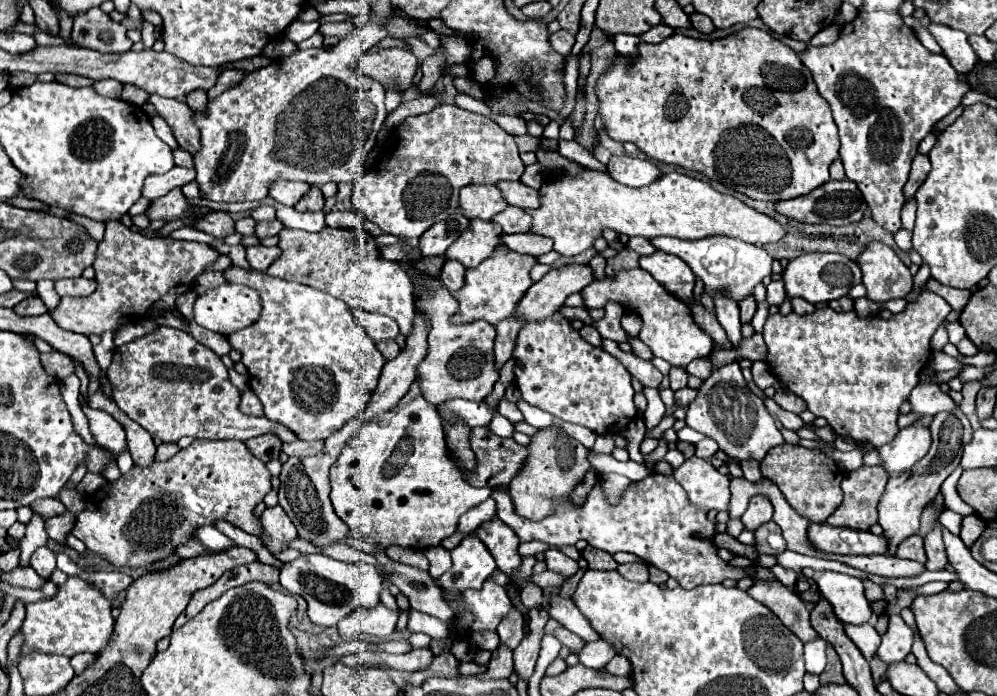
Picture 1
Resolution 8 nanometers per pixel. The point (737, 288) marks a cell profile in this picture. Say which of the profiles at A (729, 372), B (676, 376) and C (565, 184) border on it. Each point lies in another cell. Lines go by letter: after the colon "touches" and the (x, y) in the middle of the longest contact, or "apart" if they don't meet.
A: apart
B: apart
C: touches (707, 236)

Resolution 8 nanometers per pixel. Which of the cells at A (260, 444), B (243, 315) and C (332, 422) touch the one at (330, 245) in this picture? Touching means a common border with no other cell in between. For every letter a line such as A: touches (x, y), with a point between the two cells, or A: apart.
A: apart
B: apart
C: touches (329, 294)

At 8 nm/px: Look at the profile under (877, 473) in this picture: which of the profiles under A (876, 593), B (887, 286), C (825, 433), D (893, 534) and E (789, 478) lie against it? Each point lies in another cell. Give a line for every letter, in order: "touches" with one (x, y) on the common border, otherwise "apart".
A: apart
B: apart
C: apart
D: touches (879, 499)
E: touches (842, 498)

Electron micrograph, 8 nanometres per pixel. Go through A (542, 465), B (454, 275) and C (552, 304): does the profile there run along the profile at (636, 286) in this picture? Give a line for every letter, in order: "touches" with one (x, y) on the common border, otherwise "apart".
A: apart
B: apart
C: touches (587, 284)

